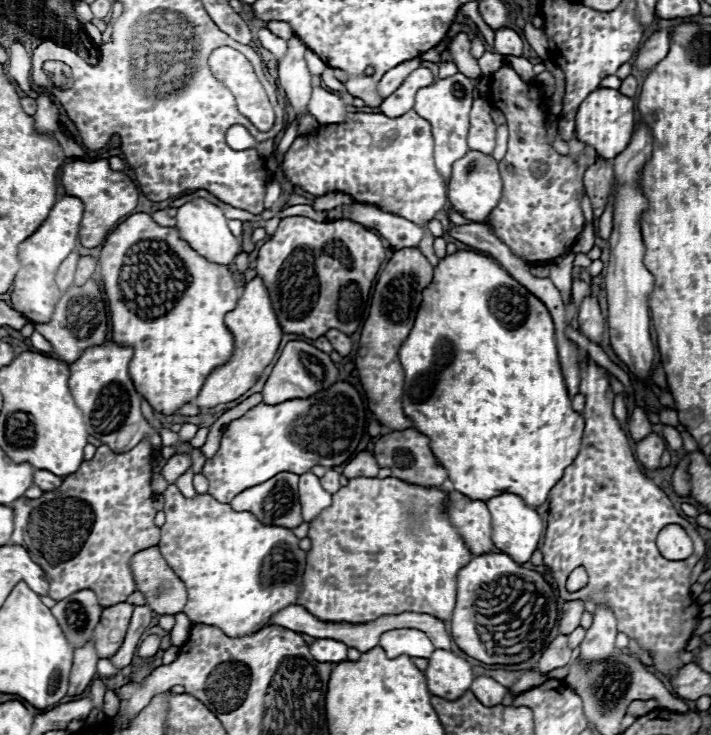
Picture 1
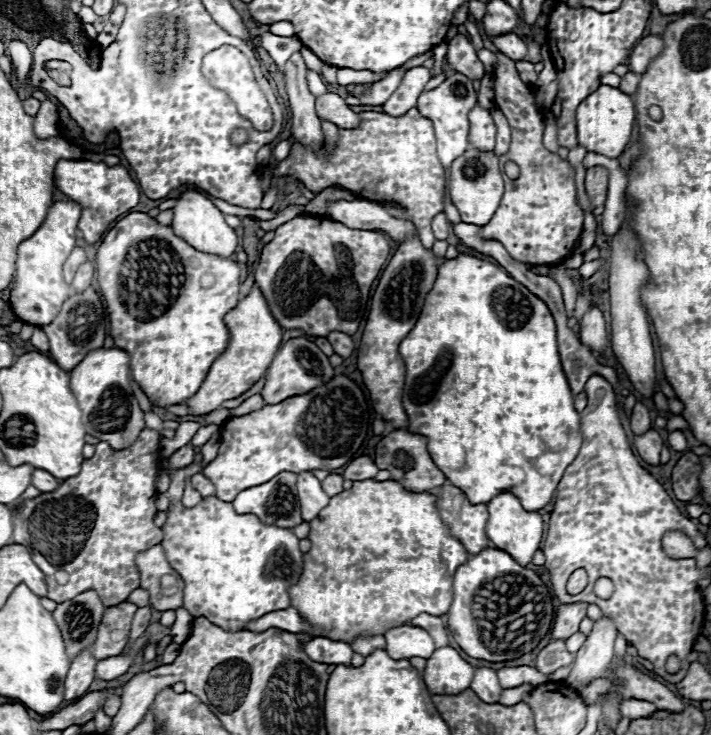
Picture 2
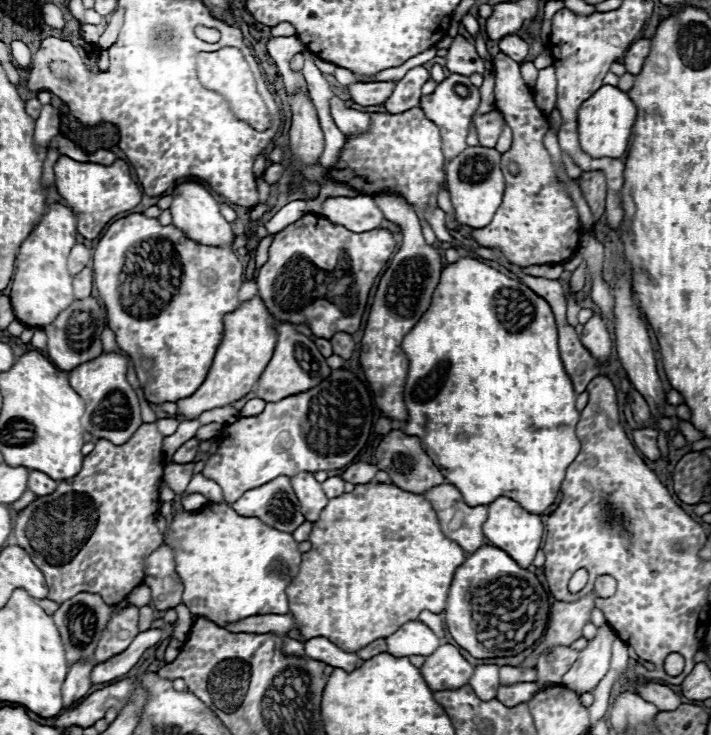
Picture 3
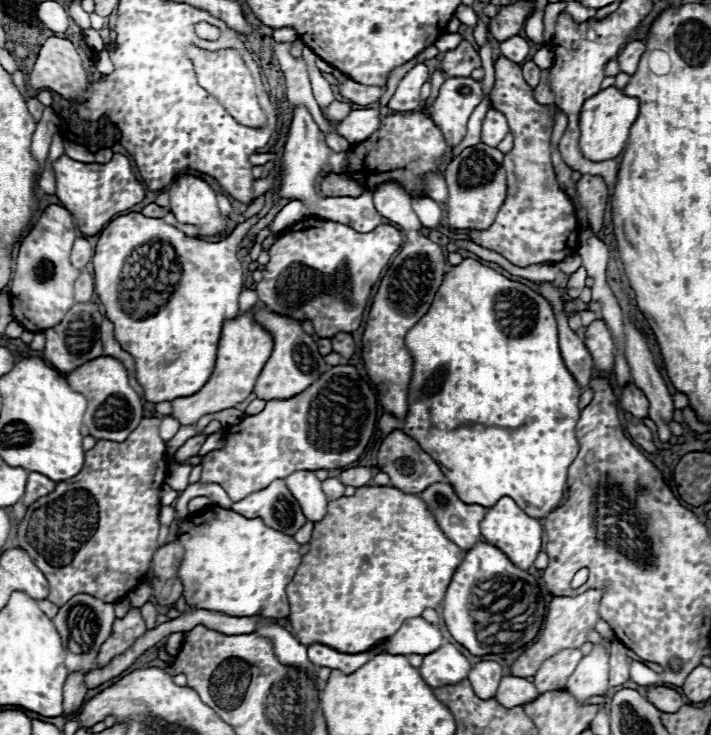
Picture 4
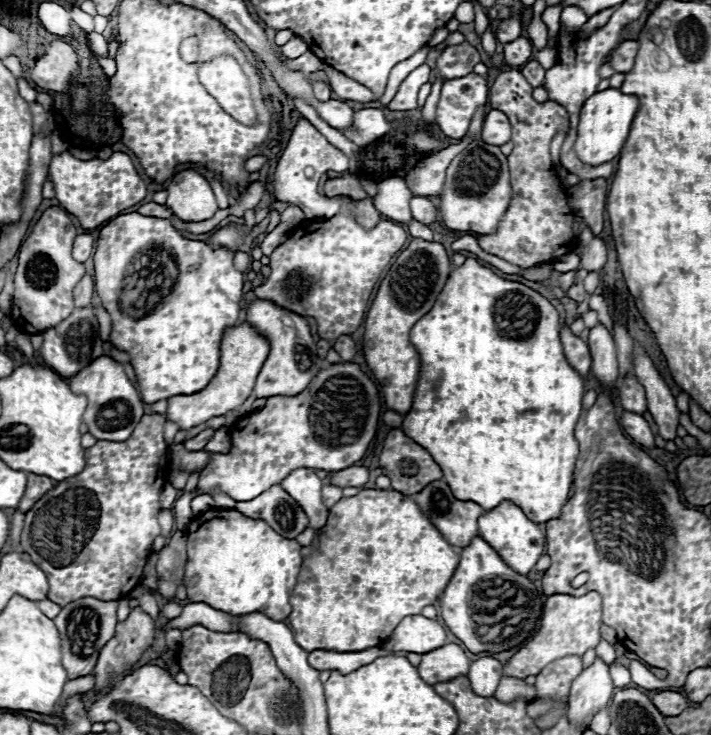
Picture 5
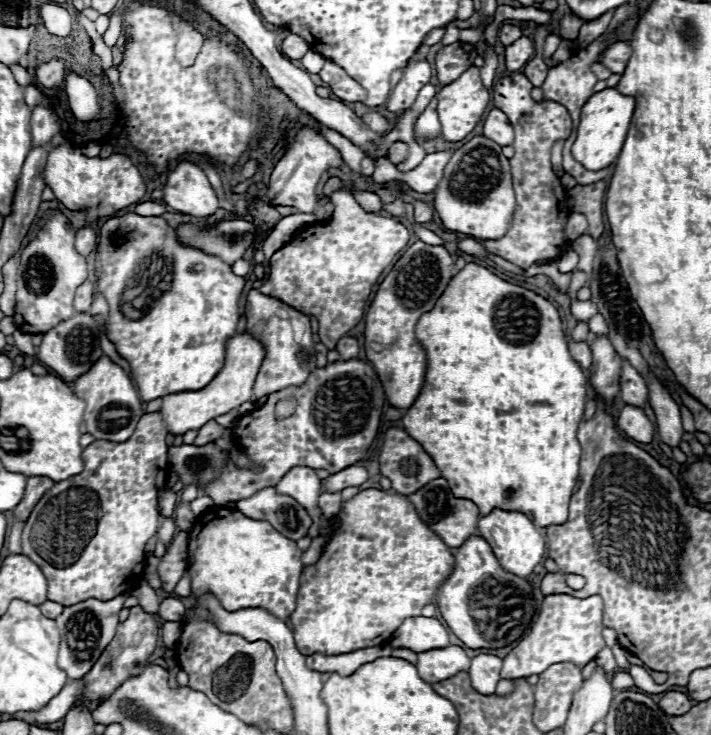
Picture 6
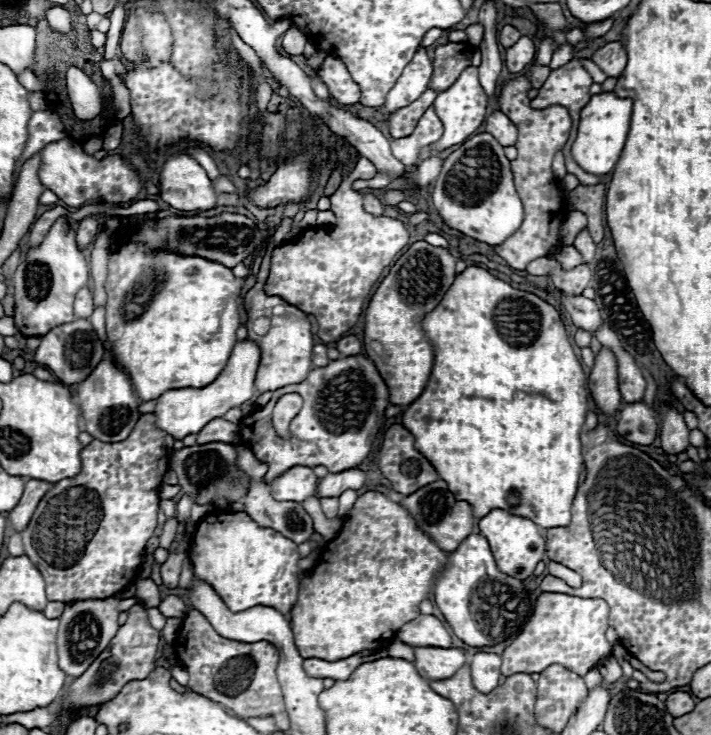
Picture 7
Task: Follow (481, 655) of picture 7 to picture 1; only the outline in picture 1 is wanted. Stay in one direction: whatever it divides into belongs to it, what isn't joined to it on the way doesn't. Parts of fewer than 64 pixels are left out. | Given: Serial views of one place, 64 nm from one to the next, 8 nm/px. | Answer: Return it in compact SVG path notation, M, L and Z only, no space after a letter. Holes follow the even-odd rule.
M478 676L474 678L470 690L474 692L474 696L484 704L484 706L498 706L502 702L502 698L508 694L508 688L504 688L502 684L498 684L496 680L488 678L488 676Z

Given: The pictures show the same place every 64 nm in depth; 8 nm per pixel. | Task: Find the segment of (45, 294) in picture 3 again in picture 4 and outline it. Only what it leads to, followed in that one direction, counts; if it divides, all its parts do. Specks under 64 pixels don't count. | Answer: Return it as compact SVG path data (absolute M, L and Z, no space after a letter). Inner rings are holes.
M52 204L48 206L38 222L22 240L18 258L16 258L16 272L10 284L10 300L14 320L20 322L30 332L40 332L42 328L56 326L66 310L74 306L74 280L78 278L80 270L74 270L70 264L70 250L76 240L76 227L73 216L63 206Z

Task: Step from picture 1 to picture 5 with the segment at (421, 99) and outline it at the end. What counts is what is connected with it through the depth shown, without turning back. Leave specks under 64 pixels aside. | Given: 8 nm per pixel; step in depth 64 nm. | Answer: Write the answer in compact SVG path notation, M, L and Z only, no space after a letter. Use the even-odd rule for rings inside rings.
M478 74L466 78L446 80L442 86L440 102L436 106L436 124L454 140L464 138L470 126L470 118L478 106L488 100L488 82Z

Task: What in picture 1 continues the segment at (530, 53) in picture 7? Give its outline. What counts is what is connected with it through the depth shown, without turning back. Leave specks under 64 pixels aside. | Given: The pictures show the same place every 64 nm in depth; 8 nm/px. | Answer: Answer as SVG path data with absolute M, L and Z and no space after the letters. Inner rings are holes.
M498 28L494 48L502 56L520 56L522 54L522 38L512 28Z

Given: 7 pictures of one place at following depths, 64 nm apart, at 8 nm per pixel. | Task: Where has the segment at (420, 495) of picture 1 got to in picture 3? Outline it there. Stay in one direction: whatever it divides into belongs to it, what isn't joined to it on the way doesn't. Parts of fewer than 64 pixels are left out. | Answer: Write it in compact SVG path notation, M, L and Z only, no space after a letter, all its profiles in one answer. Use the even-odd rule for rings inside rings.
M366 482L366 484L358 484L352 492L344 492L336 498L332 498L328 502L328 506L320 512L320 518L316 522L312 522L312 532L310 538L312 542L312 550L302 554L302 564L300 564L300 572L298 578L286 588L288 600L290 600L290 612L294 614L294 618L298 618L298 630L300 634L310 640L310 638L330 638L330 642L338 642L338 646L346 646L346 650L358 650L378 638L386 638L386 634L392 634L394 630L398 630L398 626L416 620L418 614L422 610L430 610L434 614L440 614L446 610L446 600L448 600L448 588L452 584L452 576L456 572L456 568L466 560L464 550L450 538L446 538L440 530L436 512L432 510L432 504L422 496L422 494L412 494L412 492L404 492L394 484L380 484L380 482Z

